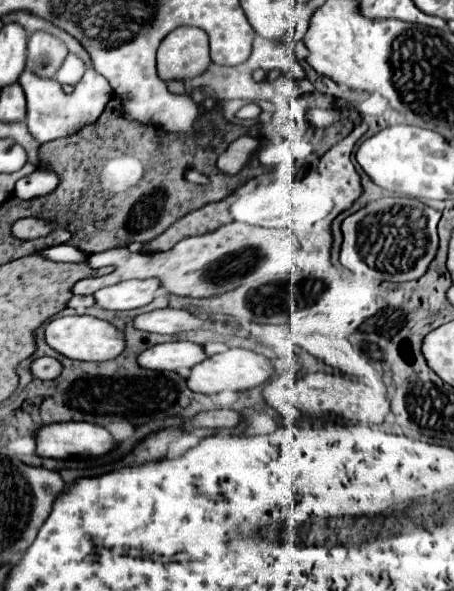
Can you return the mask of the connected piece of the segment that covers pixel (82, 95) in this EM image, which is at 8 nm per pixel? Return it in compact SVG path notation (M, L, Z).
M93 69L85 71L81 81L75 85L73 93L69 93L69 95L63 93L63 89L57 81L41 79L29 71L25 71L19 77L19 83L27 95L27 127L29 127L29 133L39 143L47 143L47 141L55 141L55 139L73 135L79 129L95 123L113 95L109 81L105 77L101 77L99 73L95 73Z

